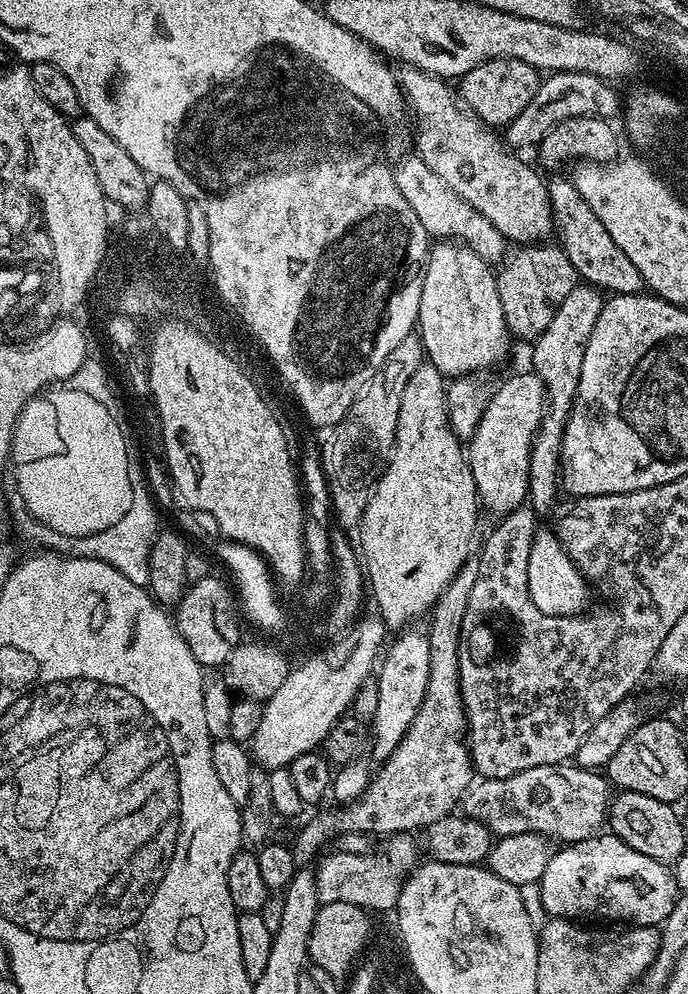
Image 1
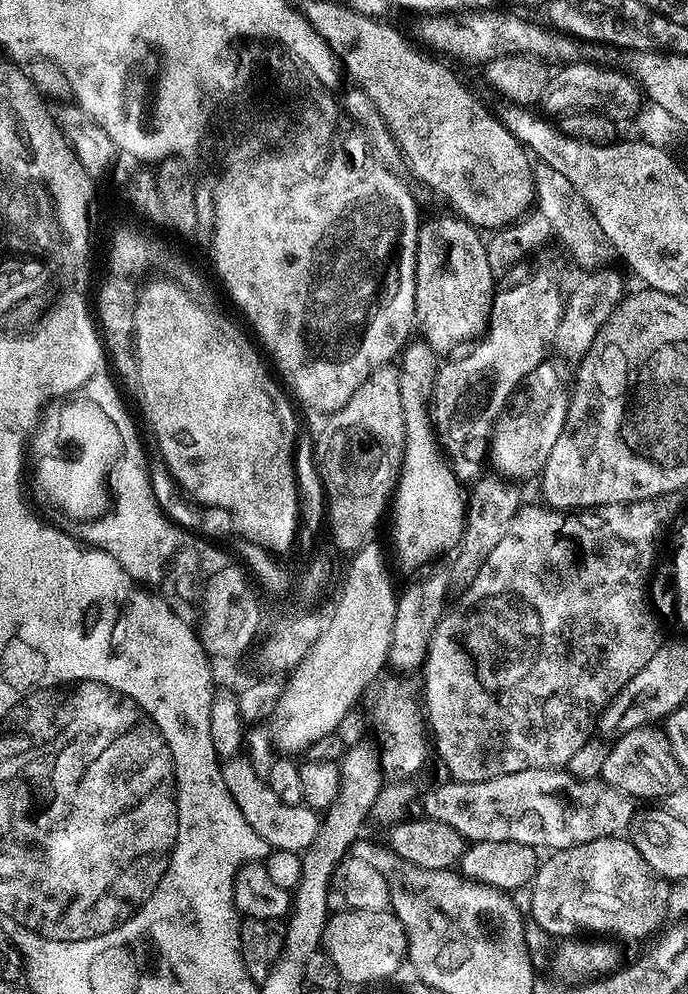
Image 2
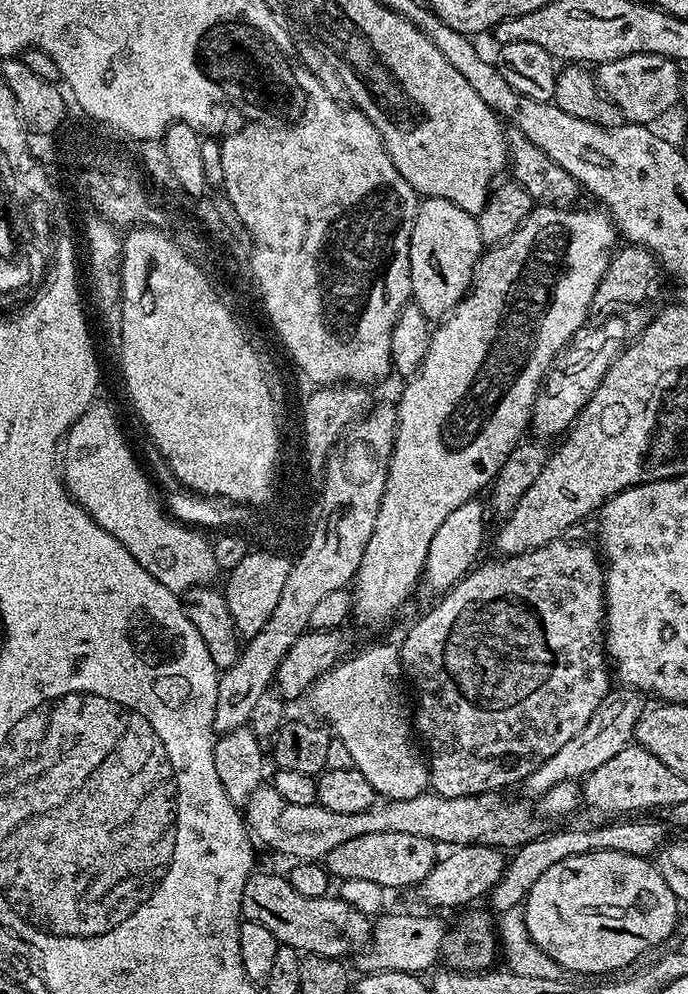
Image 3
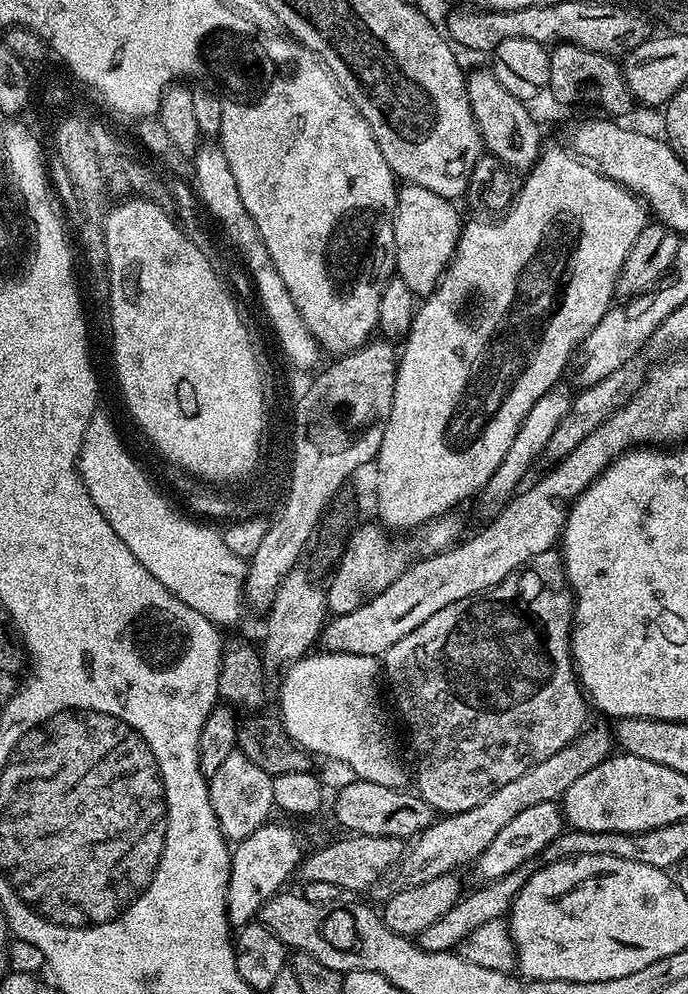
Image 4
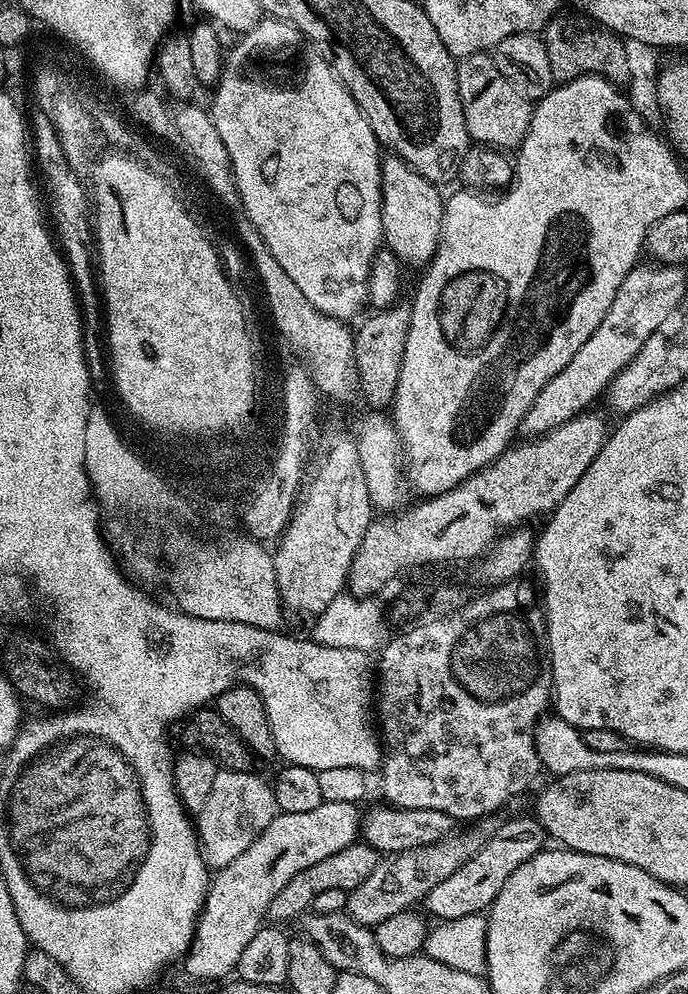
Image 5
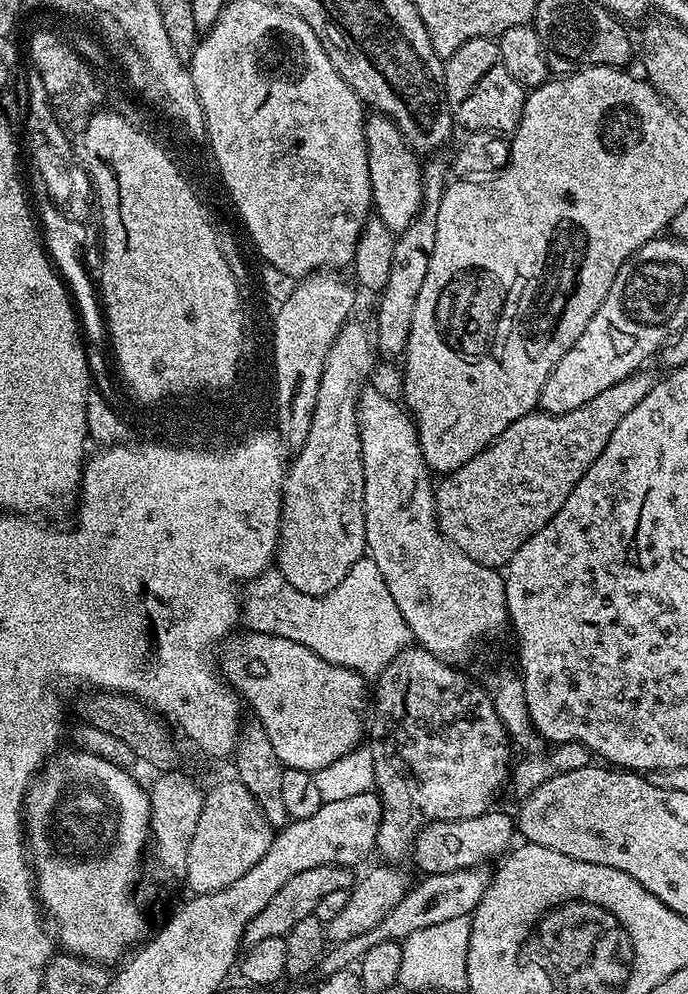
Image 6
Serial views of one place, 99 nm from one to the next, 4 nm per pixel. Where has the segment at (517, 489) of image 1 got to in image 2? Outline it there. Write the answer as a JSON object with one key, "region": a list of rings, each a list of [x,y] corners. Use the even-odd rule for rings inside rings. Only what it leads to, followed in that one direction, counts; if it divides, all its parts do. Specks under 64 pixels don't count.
{"region":[[[545,362],[525,379],[518,392],[519,400],[517,408],[509,407],[500,417],[490,452],[491,471],[513,482],[543,473],[546,458],[550,458],[550,450],[554,450],[554,442],[558,442],[566,426],[570,388],[564,385],[559,370],[551,362]]]}

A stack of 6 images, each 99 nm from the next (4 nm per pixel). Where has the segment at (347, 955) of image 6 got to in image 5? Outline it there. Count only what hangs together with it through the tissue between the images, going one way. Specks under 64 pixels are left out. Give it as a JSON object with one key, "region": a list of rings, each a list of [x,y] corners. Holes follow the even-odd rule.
{"region":[[[535,817],[516,818],[504,823],[458,870],[434,886],[424,899],[425,906],[436,916],[435,919],[442,922],[483,913],[491,907],[510,874],[543,849],[544,840],[546,833]]]}

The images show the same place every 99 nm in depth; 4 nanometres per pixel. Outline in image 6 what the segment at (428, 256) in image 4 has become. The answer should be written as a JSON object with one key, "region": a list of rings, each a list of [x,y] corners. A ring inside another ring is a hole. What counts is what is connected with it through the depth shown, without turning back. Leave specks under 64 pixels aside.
{"region":[[[372,114],[364,121],[366,158],[370,162],[370,186],[374,214],[392,232],[405,232],[416,221],[422,202],[422,160],[388,116]]]}

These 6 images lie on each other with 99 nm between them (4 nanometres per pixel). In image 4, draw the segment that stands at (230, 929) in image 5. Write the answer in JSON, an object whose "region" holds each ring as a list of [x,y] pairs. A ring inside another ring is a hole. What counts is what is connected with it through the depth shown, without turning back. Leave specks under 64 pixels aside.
{"region":[[[263,824],[254,834],[239,841],[232,848],[232,869],[228,883],[228,922],[232,926],[243,926],[257,919],[264,903],[285,887],[288,875],[297,871],[302,859],[300,836],[284,824]]]}

